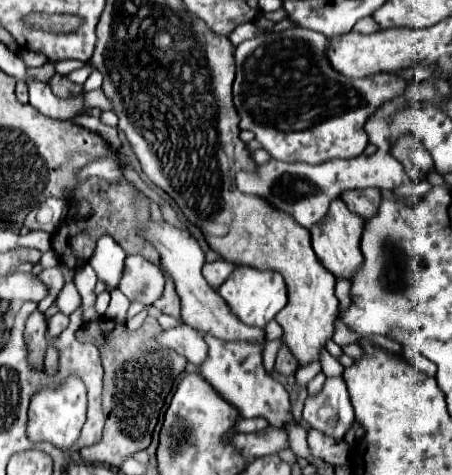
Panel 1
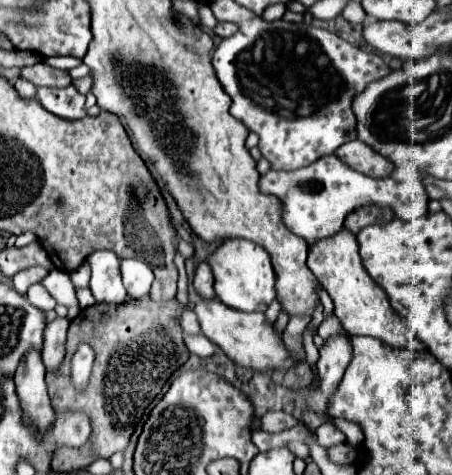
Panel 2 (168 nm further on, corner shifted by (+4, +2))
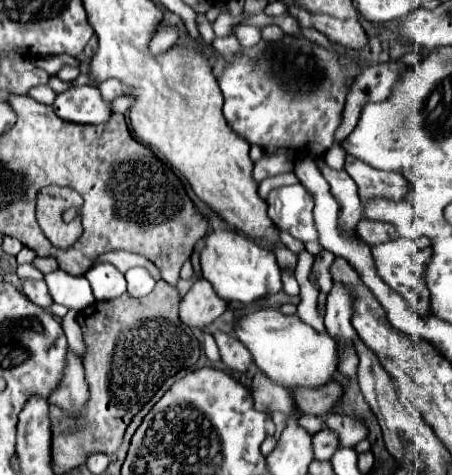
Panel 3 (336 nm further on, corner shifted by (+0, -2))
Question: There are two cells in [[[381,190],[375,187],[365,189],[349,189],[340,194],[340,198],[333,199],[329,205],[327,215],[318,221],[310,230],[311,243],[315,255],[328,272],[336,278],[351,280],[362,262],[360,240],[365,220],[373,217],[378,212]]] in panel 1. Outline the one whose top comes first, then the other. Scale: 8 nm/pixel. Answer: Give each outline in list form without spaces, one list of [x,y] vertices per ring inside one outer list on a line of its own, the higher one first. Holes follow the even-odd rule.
[[[367,187],[365,189],[349,189],[340,194],[340,198],[350,211],[356,212],[357,215],[367,220],[378,212],[380,205],[381,190],[375,187]]]
[[[333,199],[329,205],[327,215],[318,221],[310,230],[311,243],[315,255],[328,272],[336,278],[351,280],[362,262],[363,256],[360,251],[360,240],[363,232],[365,219],[350,211],[342,199]]]

